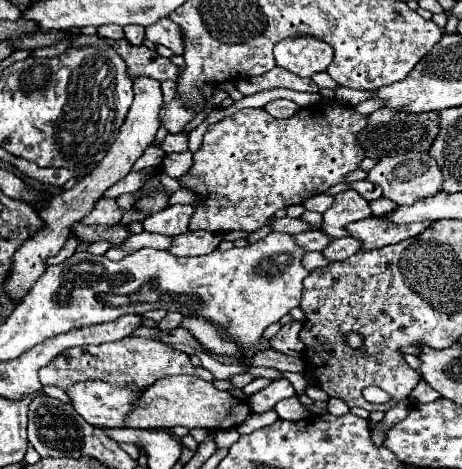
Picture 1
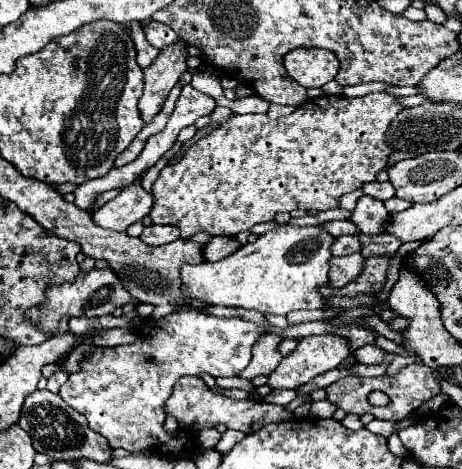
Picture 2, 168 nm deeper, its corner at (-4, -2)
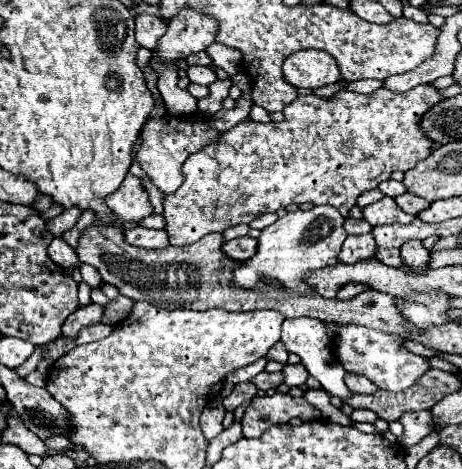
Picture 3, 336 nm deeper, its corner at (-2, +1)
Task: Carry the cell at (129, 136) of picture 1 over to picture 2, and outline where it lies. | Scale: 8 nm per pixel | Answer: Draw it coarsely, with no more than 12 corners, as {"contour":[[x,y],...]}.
{"contour":[[185,43],[161,49],[143,69],[137,105],[145,123],[161,111],[187,69]]}

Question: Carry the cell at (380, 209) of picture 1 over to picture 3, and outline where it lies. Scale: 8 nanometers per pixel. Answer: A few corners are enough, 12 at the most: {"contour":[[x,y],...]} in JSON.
{"contour":[[413,194],[395,198],[403,212],[417,216],[429,208],[427,200]]}

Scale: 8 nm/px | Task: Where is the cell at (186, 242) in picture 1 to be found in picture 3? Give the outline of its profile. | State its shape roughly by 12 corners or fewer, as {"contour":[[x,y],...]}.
{"contour":[[251,236],[223,244],[223,252],[235,260],[255,256],[257,240]]}

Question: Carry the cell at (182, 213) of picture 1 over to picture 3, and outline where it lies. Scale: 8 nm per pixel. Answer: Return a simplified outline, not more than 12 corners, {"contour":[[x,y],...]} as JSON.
{"contour":[[127,228],[131,246],[161,250],[169,246],[165,230]]}

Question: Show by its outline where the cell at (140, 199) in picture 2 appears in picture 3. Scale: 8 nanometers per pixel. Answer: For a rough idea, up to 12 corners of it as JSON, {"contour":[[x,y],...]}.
{"contour":[[127,174],[105,202],[119,224],[153,214],[143,182]]}

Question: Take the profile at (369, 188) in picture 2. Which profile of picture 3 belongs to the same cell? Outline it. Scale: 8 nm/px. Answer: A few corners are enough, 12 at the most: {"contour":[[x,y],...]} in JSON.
{"contour":[[395,180],[381,182],[379,188],[391,198],[405,194],[405,186]]}

